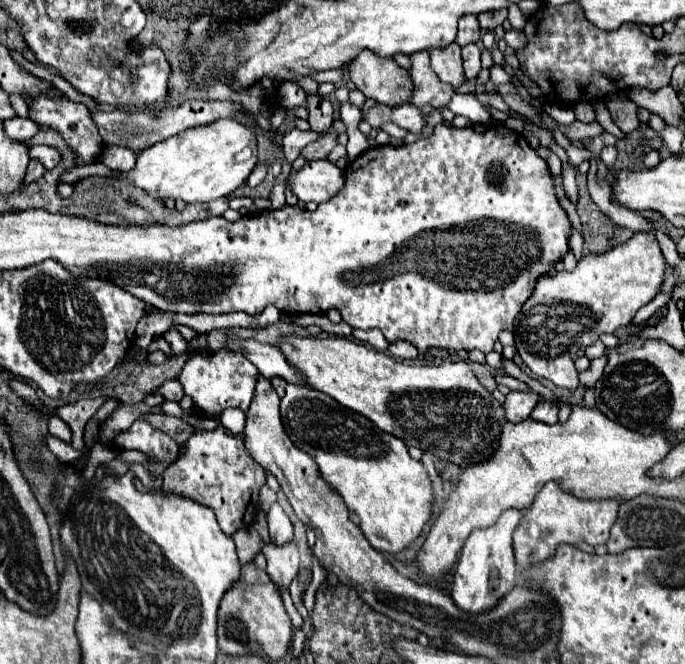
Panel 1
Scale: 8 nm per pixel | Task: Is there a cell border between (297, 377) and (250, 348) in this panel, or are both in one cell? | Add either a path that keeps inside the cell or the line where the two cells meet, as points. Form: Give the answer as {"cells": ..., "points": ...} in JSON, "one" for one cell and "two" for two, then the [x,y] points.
{"cells":"one","points":[[295,378],[272,353]]}

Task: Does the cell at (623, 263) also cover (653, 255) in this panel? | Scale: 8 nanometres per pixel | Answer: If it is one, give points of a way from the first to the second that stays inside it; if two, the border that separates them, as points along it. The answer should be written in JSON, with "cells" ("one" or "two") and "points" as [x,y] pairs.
{"cells":"one","points":[[638,253]]}

